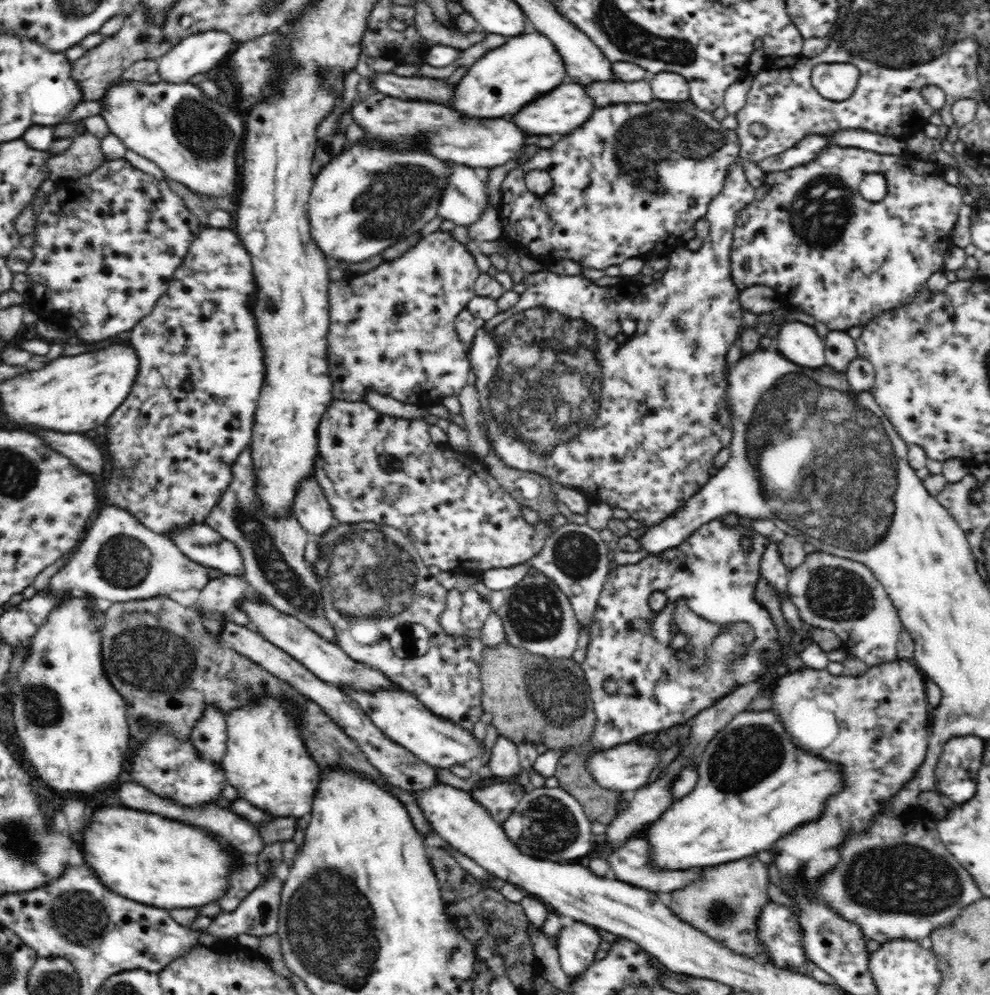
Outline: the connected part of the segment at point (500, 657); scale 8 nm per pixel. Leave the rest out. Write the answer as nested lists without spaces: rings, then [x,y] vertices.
[[[506,639],[496,646],[484,647],[481,657],[482,706],[486,712],[492,714],[491,724],[496,728],[498,735],[515,742],[517,746],[522,742],[536,742],[542,743],[549,750],[563,752],[555,771],[559,786],[578,800],[591,823],[596,820],[600,824],[610,824],[617,816],[620,802],[625,799],[625,794],[604,790],[588,773],[588,758],[596,754],[594,747],[590,745],[590,739],[597,716],[593,709],[589,684],[585,680],[581,665],[572,657],[551,659],[534,655],[526,649],[514,647]]]

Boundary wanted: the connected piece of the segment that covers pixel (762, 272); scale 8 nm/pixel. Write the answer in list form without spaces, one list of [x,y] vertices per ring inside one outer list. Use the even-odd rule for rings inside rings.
[[[830,145],[818,154],[816,160],[804,164],[804,166],[796,166],[790,170],[782,170],[782,172],[770,172],[765,174],[763,184],[755,189],[755,199],[747,204],[745,209],[739,212],[736,219],[736,226],[733,230],[732,250],[731,254],[731,278],[734,285],[741,291],[748,286],[766,286],[774,289],[776,293],[786,297],[787,304],[792,305],[794,310],[802,311],[816,318],[816,321],[824,323],[830,331],[846,331],[852,327],[864,327],[870,323],[875,317],[884,311],[899,308],[900,306],[912,303],[919,294],[927,289],[926,284],[932,274],[945,271],[944,257],[945,252],[952,242],[952,230],[958,218],[960,207],[964,204],[965,190],[958,185],[949,184],[947,181],[938,178],[934,184],[934,192],[932,184],[926,184],[926,192],[918,194],[918,200],[914,198],[916,194],[912,194],[912,176],[914,176],[914,168],[908,168],[906,162],[902,162],[902,158],[896,158],[894,155],[884,156],[884,154],[876,154],[876,152],[866,152],[861,148],[842,147]],[[866,174],[884,174],[888,183],[888,194],[880,200],[880,202],[868,202],[860,192],[858,186],[862,182],[862,178]]]

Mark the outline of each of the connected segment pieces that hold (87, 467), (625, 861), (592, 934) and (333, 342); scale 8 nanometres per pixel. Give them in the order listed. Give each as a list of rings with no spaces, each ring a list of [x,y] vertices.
[[[36,432],[45,444],[50,444],[56,452],[62,452],[80,470],[88,474],[100,474],[106,470],[106,458],[102,450],[82,434],[60,434],[60,432]]]
[[[642,838],[628,839],[624,844],[613,848],[605,859],[610,868],[610,876],[621,882],[645,888],[659,896],[663,896],[679,888],[688,886],[694,880],[700,880],[700,874],[704,872],[704,867],[689,868],[686,871],[660,871],[659,868],[653,866],[653,862],[651,862],[651,858],[649,857],[650,851],[651,845]]]
[[[575,921],[572,926],[562,927],[562,930],[560,930],[558,936],[556,936],[556,940],[562,970],[569,978],[576,978],[595,961],[594,956],[596,956],[600,942],[602,942],[602,937],[600,937],[598,928],[595,926]]]
[[[438,230],[422,237],[412,248],[408,249],[408,252],[397,257],[394,261],[385,261],[377,268],[361,275],[348,276],[346,279],[340,279],[337,282],[332,281],[329,288],[330,327],[327,337],[327,363],[329,376],[333,384],[333,399],[365,402],[365,397],[374,391],[374,393],[398,400],[404,404],[428,408],[428,406],[441,405],[442,399],[448,395],[458,396],[461,388],[469,383],[472,372],[467,349],[459,340],[455,330],[455,321],[457,314],[460,314],[460,311],[467,307],[474,296],[477,296],[474,286],[480,274],[481,271],[476,266],[474,256],[466,249],[464,244],[456,241],[450,231]]]

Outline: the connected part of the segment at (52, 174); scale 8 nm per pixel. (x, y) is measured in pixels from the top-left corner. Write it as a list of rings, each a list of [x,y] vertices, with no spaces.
[[[84,132],[74,137],[67,150],[46,160],[46,166],[49,179],[60,182],[86,176],[105,161],[100,139],[92,133]]]

